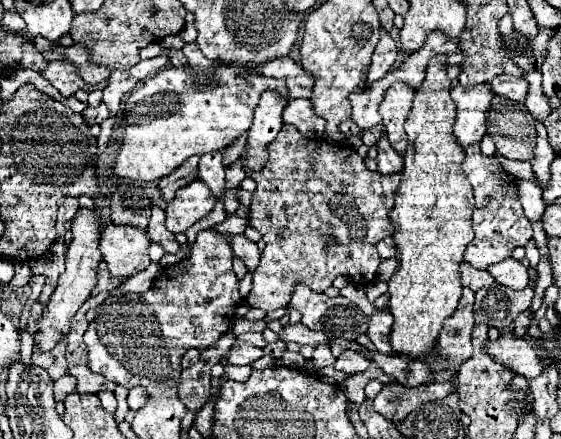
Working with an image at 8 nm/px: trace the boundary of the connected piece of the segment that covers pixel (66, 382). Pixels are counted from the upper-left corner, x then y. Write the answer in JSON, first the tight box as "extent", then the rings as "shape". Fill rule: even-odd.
{"extent":[55,374,77,400],"shape":[[[65,374],[61,380],[55,382],[55,400],[65,400],[71,392],[75,392],[77,382],[73,380],[73,376]]]}

